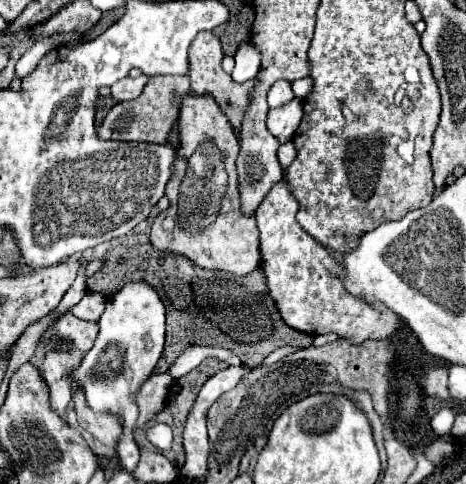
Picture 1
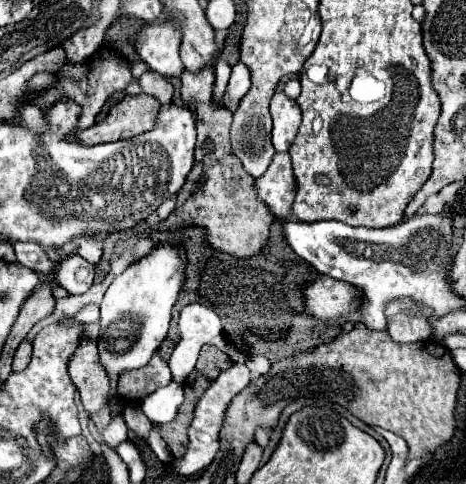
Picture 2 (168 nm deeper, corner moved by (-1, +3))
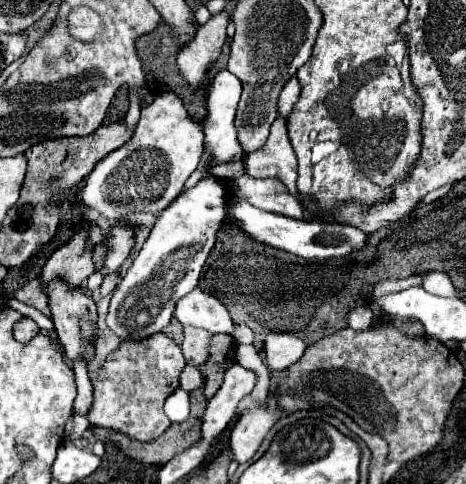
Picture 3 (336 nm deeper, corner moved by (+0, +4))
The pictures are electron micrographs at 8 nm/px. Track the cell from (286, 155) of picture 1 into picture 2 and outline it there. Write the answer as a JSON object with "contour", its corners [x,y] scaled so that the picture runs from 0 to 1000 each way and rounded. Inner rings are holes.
{"contour":[[[590,316],[569,362],[547,374],[556,411],[577,424],[590,448],[612,452],[624,444],[624,419],[633,411],[629,378],[633,366],[620,316]]]}

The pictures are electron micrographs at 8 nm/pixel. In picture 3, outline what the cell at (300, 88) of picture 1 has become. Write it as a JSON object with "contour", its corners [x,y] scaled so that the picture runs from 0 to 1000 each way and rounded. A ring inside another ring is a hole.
{"contour":[[[627,157],[627,161],[618,165],[618,174],[605,182],[601,207],[597,207],[597,236],[601,236],[605,244],[618,244],[618,240],[622,240],[622,231],[627,231],[635,207],[639,207],[639,198],[644,198],[644,169],[639,169],[635,157]]]}

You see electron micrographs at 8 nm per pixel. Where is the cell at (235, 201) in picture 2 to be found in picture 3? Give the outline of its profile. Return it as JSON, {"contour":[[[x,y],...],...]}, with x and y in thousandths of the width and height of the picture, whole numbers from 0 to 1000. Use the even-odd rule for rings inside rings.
{"contour":[[[485,21],[459,29],[438,54],[425,58],[416,83],[386,107],[386,153],[412,182],[425,182],[442,145],[464,128],[476,91],[485,87],[485,54],[494,29]]]}

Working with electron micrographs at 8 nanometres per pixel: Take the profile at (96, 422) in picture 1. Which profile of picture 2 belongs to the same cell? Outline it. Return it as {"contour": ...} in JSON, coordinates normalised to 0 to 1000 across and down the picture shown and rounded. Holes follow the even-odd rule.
{"contour":[[[174,705],[174,717],[148,746],[148,775],[165,808],[174,812],[174,833],[182,849],[195,862],[208,857],[234,824],[234,783],[212,754],[208,717],[200,705]]]}

